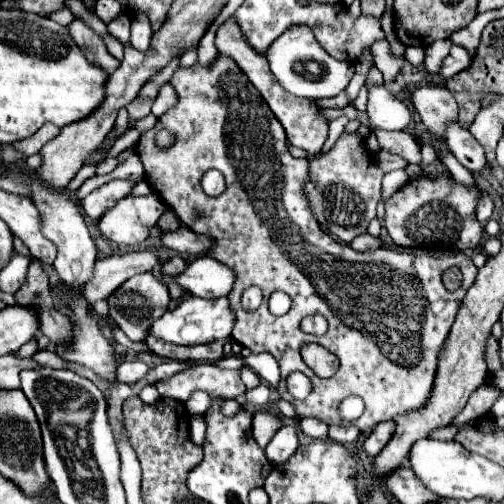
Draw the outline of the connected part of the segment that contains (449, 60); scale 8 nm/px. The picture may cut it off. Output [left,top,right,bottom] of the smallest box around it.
[439,44,471,80]

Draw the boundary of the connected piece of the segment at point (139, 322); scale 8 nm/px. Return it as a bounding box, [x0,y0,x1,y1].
[107,272,171,342]

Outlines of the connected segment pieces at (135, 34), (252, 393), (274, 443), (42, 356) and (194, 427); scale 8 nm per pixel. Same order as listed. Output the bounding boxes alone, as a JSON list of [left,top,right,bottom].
[[131,14,153,52],[244,384,269,408],[265,426,299,464],[33,352,63,368],[189,416,207,446]]

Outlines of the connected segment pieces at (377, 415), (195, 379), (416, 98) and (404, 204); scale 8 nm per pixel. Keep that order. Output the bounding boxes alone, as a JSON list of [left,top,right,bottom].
[[137,56,477,432],[155,362,247,402],[411,84,457,138],[385,174,483,250]]

